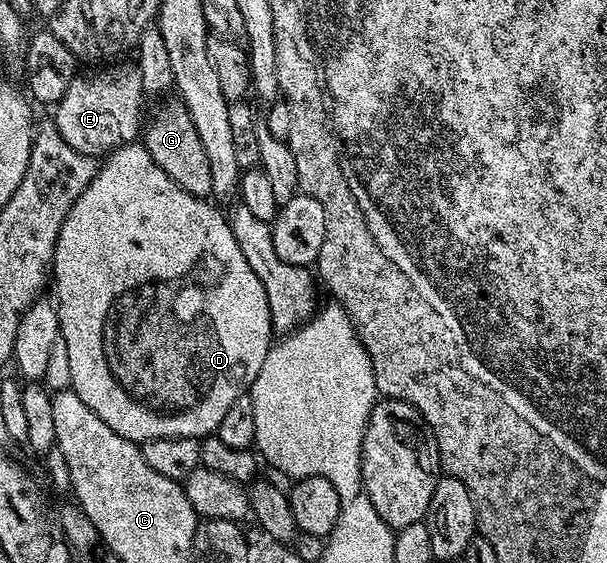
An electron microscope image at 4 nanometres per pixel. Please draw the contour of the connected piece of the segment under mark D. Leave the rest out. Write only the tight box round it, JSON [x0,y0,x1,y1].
[53,141,273,444]

